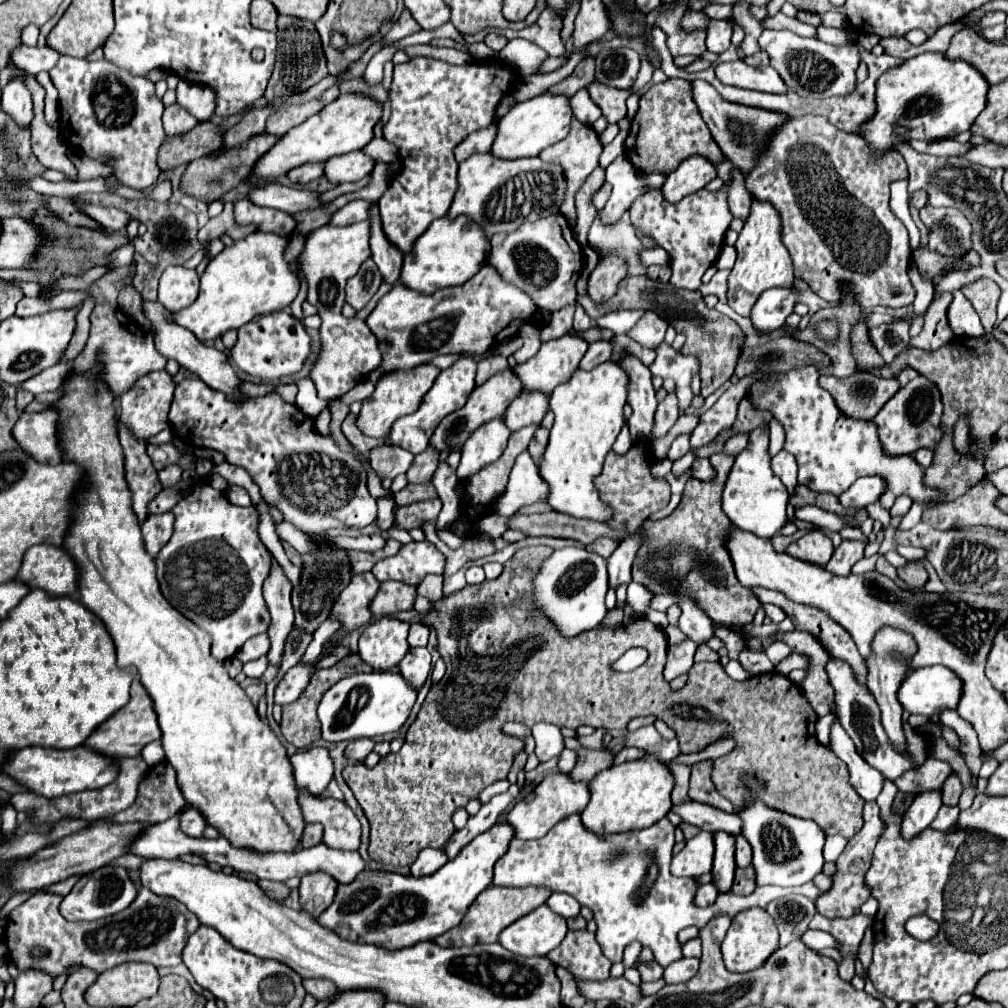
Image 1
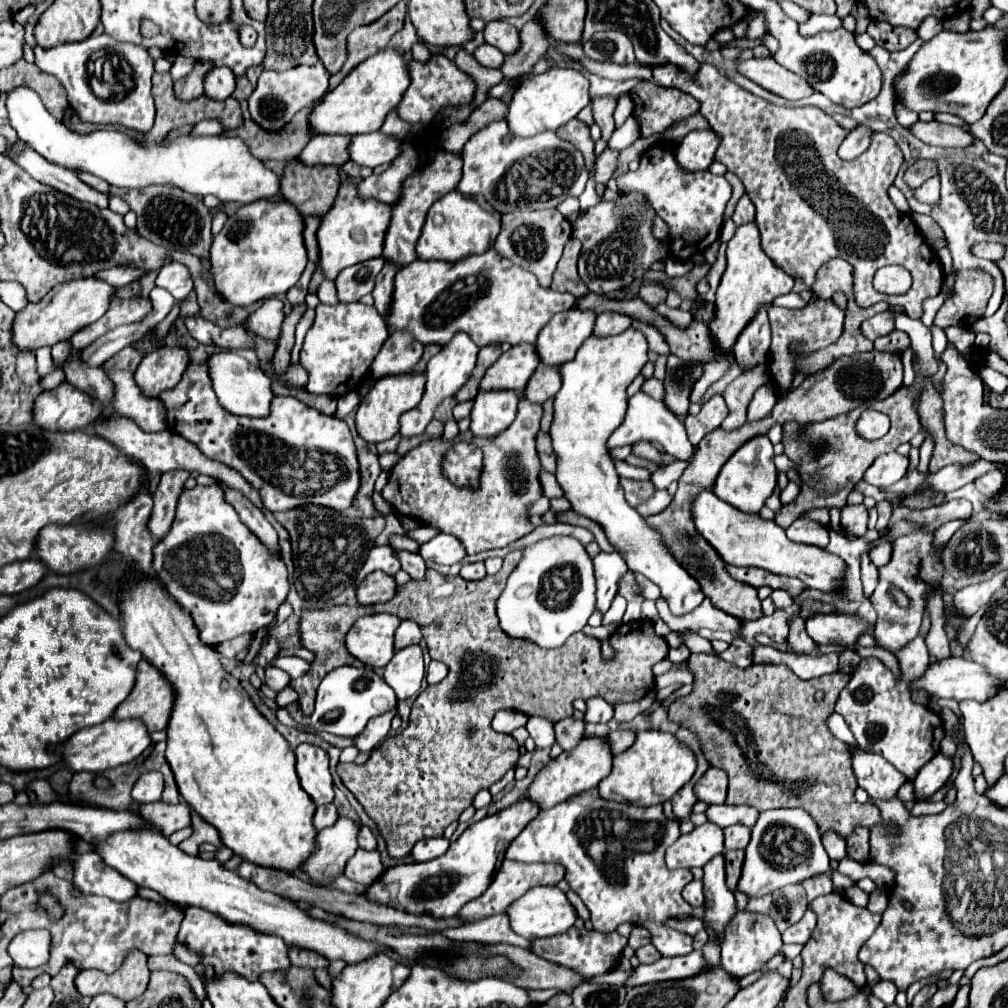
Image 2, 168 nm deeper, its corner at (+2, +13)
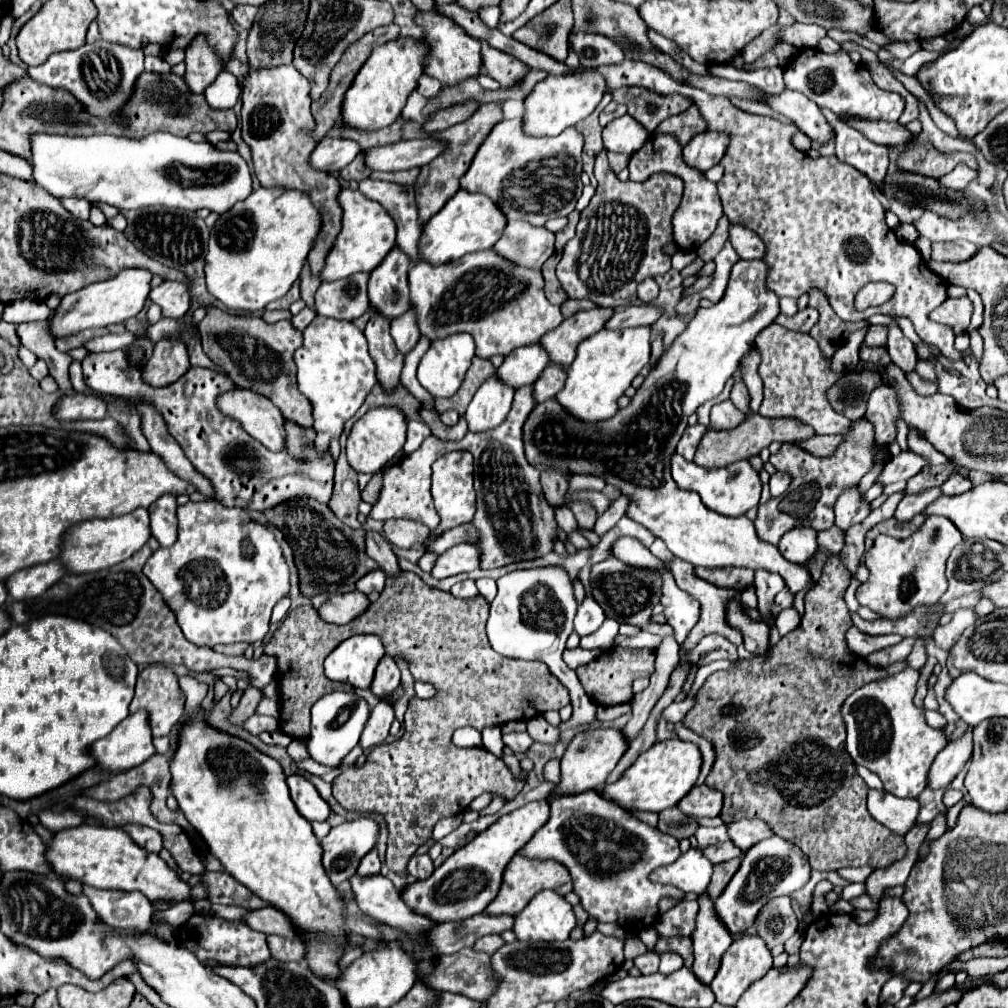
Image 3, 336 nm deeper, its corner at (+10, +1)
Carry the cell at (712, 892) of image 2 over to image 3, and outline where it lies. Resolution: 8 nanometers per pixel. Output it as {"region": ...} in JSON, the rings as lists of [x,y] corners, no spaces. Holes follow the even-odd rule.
{"region":[[[707,892],[701,894],[697,902],[699,902],[697,926],[695,932],[691,934],[695,950],[693,972],[697,978],[701,978],[701,982],[709,984],[719,968],[721,956],[733,942],[733,936],[729,934],[729,930],[725,930],[725,926],[721,926],[721,918],[713,914],[713,898],[709,898]]]}

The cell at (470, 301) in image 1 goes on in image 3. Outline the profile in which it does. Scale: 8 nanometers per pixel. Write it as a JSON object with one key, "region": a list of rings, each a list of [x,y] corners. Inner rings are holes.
{"region":[[[483,250],[481,254],[469,254],[469,258],[459,258],[457,262],[449,262],[449,264],[445,264],[445,266],[431,266],[431,264],[427,264],[427,262],[417,262],[417,264],[409,270],[409,274],[411,274],[409,302],[411,302],[411,310],[417,314],[417,326],[419,326],[421,336],[427,336],[427,338],[433,342],[435,338],[447,338],[447,336],[451,336],[451,334],[469,332],[469,334],[473,336],[473,340],[475,340],[477,356],[479,356],[479,358],[491,358],[491,356],[495,356],[495,354],[507,356],[507,354],[509,354],[511,350],[515,350],[515,348],[521,348],[521,346],[529,346],[529,344],[539,342],[539,338],[541,338],[545,332],[553,330],[559,322],[563,322],[563,314],[561,314],[559,306],[553,306],[553,304],[545,298],[545,294],[543,294],[543,276],[541,276],[541,272],[527,270],[527,268],[519,268],[519,266],[507,262],[505,258],[497,256],[493,250]]]}

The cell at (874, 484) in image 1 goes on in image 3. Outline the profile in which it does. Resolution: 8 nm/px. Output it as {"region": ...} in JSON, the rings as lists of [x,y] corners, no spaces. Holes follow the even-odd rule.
{"region":[[[911,450],[907,452],[901,452],[897,458],[891,458],[889,462],[885,462],[885,466],[881,468],[879,476],[877,476],[877,482],[887,486],[887,484],[893,484],[893,482],[907,482],[911,476],[915,476],[921,468],[925,468],[925,460],[917,454],[913,454]]]}

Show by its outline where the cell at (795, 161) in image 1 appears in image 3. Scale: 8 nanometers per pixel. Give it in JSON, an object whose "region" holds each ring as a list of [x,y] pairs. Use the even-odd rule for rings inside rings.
{"region":[[[435,4],[435,8],[461,24],[469,36],[487,40],[493,48],[519,58],[529,68],[539,68],[553,76],[593,70],[605,78],[609,92],[623,86],[643,86],[663,96],[675,92],[691,98],[699,108],[707,130],[729,134],[727,152],[719,162],[725,168],[723,178],[717,182],[719,196],[729,220],[749,226],[765,242],[763,262],[769,266],[769,290],[773,290],[779,298],[789,296],[797,300],[809,288],[819,288],[829,296],[835,314],[847,322],[867,320],[875,314],[909,318],[923,342],[939,346],[943,356],[953,362],[963,358],[961,352],[953,348],[953,330],[929,320],[931,310],[947,300],[949,284],[945,278],[937,278],[937,274],[933,274],[927,262],[921,258],[919,250],[913,244],[899,240],[897,234],[887,226],[885,208],[875,196],[871,180],[863,172],[839,162],[835,156],[813,160],[793,146],[793,136],[799,132],[797,126],[769,116],[743,112],[735,108],[729,98],[705,94],[695,86],[677,82],[675,78],[669,78],[665,70],[657,70],[647,62],[625,58],[621,64],[601,68],[569,68],[565,62],[557,62],[555,58],[549,58],[547,54],[541,54],[539,50],[533,50],[515,38],[505,38],[505,34],[501,34],[497,28],[487,28],[477,14],[467,12],[459,4]],[[873,280],[895,284],[897,300],[885,302],[883,310],[857,312],[853,304],[855,294]]]}

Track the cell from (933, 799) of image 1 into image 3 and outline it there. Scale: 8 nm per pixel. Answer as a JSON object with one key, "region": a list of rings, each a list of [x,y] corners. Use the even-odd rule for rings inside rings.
{"region":[[[971,726],[957,742],[949,742],[933,760],[929,768],[929,782],[931,790],[943,790],[951,784],[951,780],[961,772],[965,762],[971,758]]]}

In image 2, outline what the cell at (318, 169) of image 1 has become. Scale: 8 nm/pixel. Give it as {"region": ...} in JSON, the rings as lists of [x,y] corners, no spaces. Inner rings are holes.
{"region":[[[317,134],[299,158],[305,164],[335,164],[343,166],[349,160],[349,142],[351,136],[343,134]]]}

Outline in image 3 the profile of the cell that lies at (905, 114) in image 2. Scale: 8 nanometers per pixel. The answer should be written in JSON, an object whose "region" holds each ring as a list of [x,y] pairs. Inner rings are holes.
{"region":[[[805,48],[785,68],[783,78],[785,78],[787,88],[803,92],[819,108],[827,108],[827,110],[835,112],[837,116],[857,114],[857,116],[865,116],[865,118],[897,122],[905,110],[905,98],[897,92],[881,90],[873,82],[867,68],[853,64],[845,50],[839,50],[835,54],[825,54],[825,52],[819,52],[813,48]]]}

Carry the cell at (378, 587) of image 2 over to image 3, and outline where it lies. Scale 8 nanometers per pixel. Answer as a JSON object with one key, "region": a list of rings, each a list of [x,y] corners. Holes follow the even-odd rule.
{"region":[[[359,590],[347,592],[347,594],[337,594],[329,598],[321,608],[319,614],[325,622],[331,624],[347,624],[359,614],[363,614],[369,608],[369,598],[367,594],[361,594]]]}

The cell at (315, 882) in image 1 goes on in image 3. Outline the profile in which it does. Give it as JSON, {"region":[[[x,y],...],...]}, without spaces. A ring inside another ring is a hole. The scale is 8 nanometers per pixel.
{"region":[[[357,818],[343,822],[321,840],[323,866],[335,886],[355,874],[359,860],[377,842],[377,822],[371,818]]]}

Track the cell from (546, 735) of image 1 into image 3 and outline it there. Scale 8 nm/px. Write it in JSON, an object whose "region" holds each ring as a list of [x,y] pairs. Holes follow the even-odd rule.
{"region":[[[511,732],[511,734],[505,734],[503,736],[503,742],[515,752],[515,754],[525,754],[531,744],[533,744],[533,738],[527,734],[527,732]]]}

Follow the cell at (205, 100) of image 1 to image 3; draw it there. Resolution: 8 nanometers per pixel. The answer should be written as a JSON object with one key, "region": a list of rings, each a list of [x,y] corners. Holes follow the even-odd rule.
{"region":[[[223,70],[215,82],[205,90],[205,98],[207,98],[207,104],[215,110],[221,110],[221,108],[233,108],[237,98],[239,98],[239,84],[237,84],[237,78]]]}

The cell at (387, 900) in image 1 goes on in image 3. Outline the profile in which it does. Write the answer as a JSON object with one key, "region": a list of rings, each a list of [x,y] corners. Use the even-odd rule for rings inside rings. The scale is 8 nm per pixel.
{"region":[[[547,800],[529,802],[513,810],[511,814],[501,816],[495,824],[479,832],[471,842],[467,842],[463,848],[451,854],[439,868],[435,868],[435,872],[429,878],[407,884],[401,892],[401,898],[405,898],[405,904],[409,904],[411,910],[417,910],[419,914],[429,914],[433,922],[451,922],[451,918],[447,916],[471,918],[475,914],[481,914],[485,906],[497,896],[497,890],[501,886],[501,874],[507,862],[523,844],[529,842],[529,838],[547,822],[547,818]]]}

